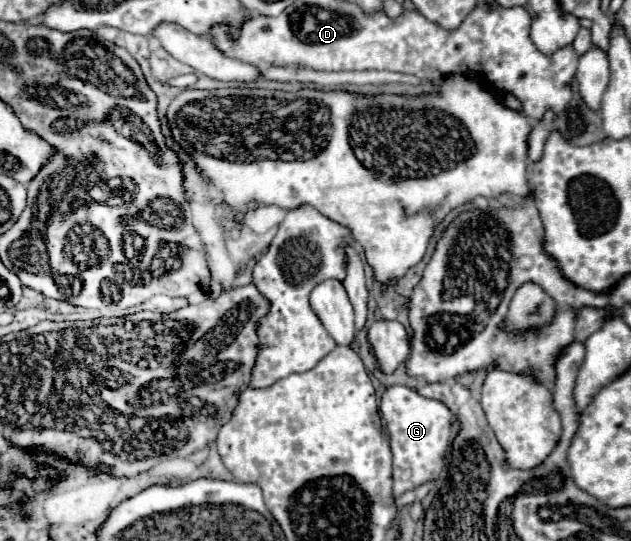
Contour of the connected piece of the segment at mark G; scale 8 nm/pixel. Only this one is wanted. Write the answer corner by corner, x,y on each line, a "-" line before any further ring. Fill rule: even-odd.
394,385
382,395
380,413
386,421
394,455
394,497
438,479
440,471
444,469
446,449
450,445
450,425
454,421
450,409
440,401
422,397
410,387

